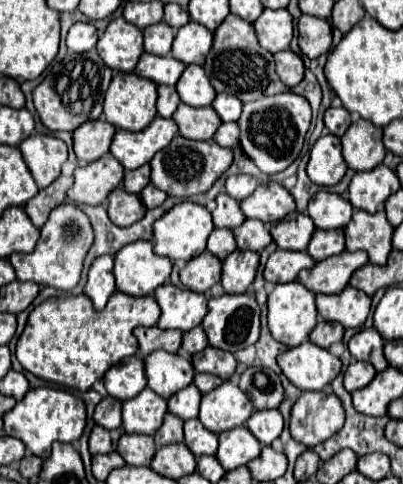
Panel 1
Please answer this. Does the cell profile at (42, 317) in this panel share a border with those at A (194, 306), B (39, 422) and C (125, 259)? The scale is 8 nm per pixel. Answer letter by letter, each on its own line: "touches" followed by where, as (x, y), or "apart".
A: touches (159, 308)
B: touches (62, 387)
C: touches (132, 294)

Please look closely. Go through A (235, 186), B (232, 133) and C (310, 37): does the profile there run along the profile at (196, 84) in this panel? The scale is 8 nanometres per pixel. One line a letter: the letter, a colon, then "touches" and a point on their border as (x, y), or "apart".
A: apart
B: apart
C: apart

